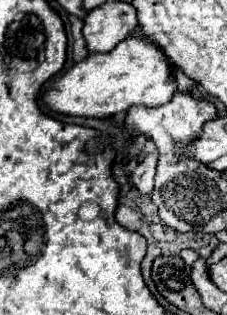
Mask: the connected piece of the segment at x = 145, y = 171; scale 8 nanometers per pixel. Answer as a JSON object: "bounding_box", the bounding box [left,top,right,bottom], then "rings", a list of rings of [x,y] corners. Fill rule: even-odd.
{"bounding_box":[132,152,158,194],"rings":[[[150,152],[138,168],[132,172],[132,182],[142,194],[150,194],[154,190],[154,176],[156,176],[156,162],[158,162],[158,152]]]}

